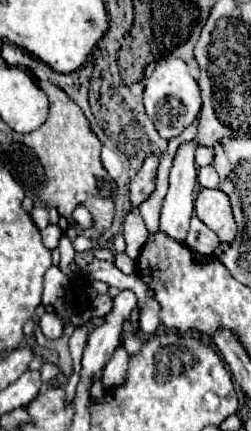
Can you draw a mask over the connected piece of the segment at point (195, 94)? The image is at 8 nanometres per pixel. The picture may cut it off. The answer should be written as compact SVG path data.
M171 59L171 61L161 61L153 75L149 77L143 93L145 101L145 111L153 119L157 133L163 139L173 139L181 135L187 127L191 127L197 121L197 115L201 111L201 89L197 81L189 75L187 65L181 59Z

